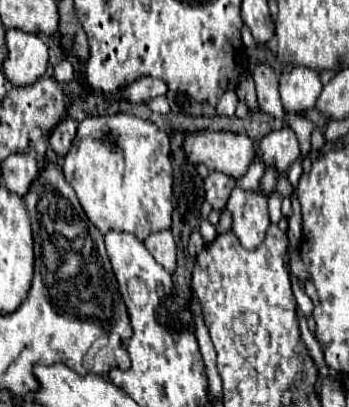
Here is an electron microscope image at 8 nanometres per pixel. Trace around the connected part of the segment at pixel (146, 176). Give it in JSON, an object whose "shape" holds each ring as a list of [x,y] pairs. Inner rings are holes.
{"shape":[[[132,114],[88,116],[78,124],[76,140],[62,164],[88,220],[102,232],[130,232],[138,240],[168,230],[172,220],[170,140],[154,122]]]}

